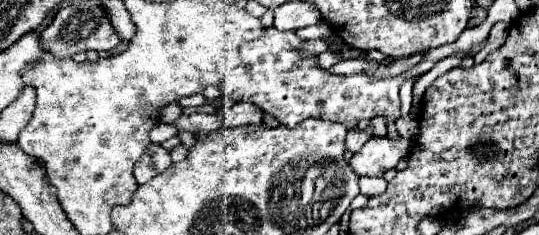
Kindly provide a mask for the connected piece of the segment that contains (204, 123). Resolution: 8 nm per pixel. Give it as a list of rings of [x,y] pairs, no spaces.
[[[192,114],[192,116],[180,116],[174,126],[178,130],[188,130],[188,132],[212,132],[220,130],[222,118],[218,114]]]

